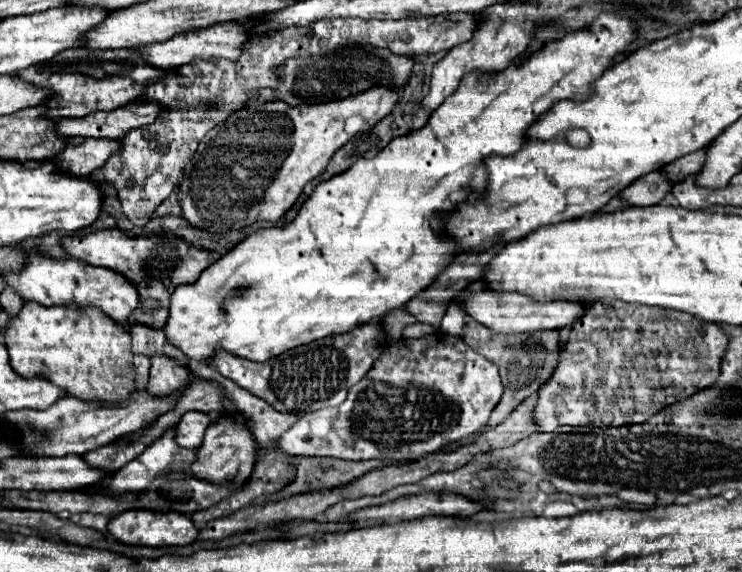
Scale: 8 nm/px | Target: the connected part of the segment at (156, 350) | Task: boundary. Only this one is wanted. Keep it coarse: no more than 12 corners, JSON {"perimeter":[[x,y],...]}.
{"perimeter":[[124,324],[132,352],[146,356],[172,354],[188,366],[186,354],[166,338],[164,330]]}

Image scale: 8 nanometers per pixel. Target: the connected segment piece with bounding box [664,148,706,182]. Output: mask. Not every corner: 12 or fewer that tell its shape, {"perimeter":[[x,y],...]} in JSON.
{"perimeter":[[706,148],[690,152],[666,164],[672,182],[698,174]]}

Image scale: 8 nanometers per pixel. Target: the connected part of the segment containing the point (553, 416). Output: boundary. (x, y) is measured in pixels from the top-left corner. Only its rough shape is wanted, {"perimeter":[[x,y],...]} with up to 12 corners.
{"perimeter":[[596,300],[536,422],[636,424],[718,382],[726,334]]}

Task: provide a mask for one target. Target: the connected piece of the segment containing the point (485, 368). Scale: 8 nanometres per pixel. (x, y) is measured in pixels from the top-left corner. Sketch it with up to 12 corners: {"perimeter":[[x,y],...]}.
{"perimeter":[[460,336],[402,338],[294,456],[416,460],[484,428],[498,366]]}

